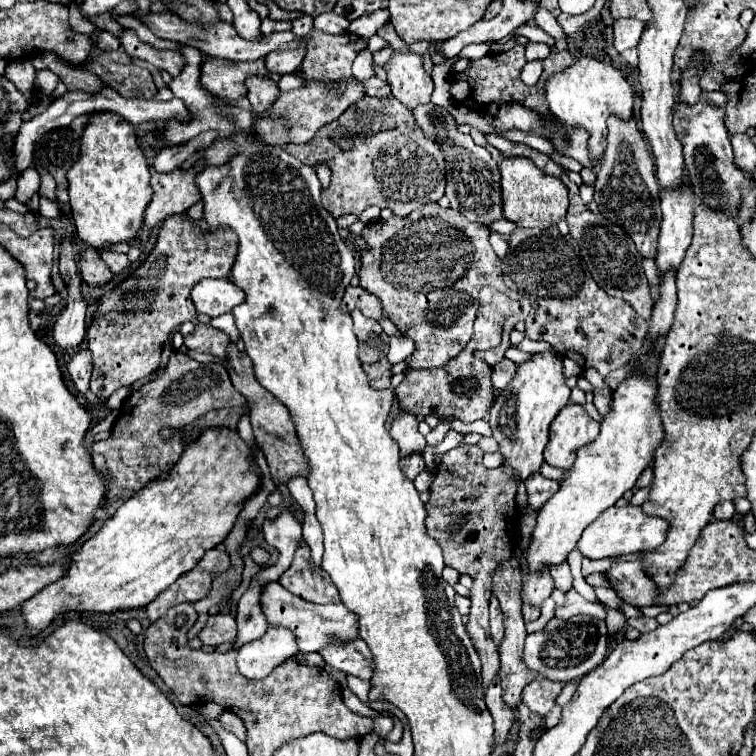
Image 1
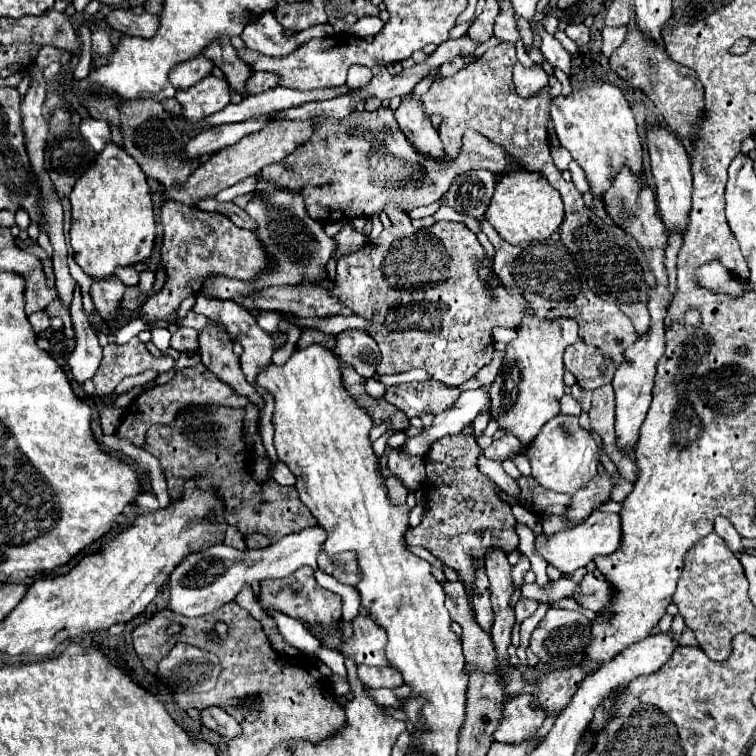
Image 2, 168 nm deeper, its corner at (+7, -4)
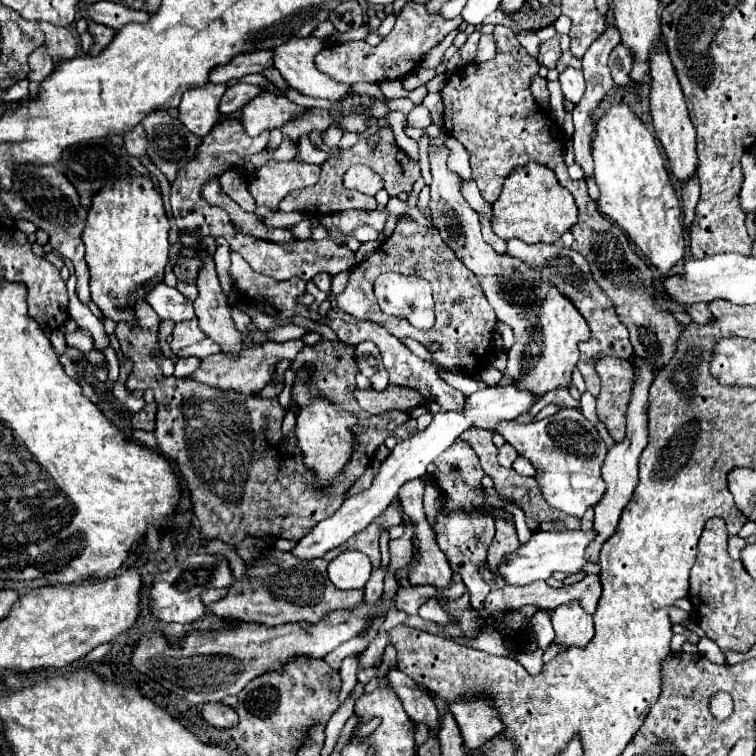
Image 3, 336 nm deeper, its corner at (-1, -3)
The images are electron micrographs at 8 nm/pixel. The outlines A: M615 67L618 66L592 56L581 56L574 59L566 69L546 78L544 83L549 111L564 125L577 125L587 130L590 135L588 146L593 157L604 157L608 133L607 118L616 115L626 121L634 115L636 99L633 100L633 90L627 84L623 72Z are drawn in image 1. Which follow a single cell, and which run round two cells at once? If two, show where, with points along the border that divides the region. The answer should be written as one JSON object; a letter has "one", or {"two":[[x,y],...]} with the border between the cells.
{"A":"one"}

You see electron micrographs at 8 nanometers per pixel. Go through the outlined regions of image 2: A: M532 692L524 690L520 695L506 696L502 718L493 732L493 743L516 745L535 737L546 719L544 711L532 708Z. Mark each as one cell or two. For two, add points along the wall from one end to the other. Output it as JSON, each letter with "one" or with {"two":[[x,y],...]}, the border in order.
{"A":"one"}

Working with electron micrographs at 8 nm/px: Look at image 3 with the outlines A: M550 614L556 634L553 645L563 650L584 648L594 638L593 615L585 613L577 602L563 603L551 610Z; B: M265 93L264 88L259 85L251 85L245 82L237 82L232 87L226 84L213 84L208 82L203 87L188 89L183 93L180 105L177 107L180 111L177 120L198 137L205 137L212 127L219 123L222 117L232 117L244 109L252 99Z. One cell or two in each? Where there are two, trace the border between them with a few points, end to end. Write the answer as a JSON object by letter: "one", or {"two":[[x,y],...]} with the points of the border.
{"A":"one","B":{"two":[[228,87],[218,103],[219,113],[222,116]]}}

